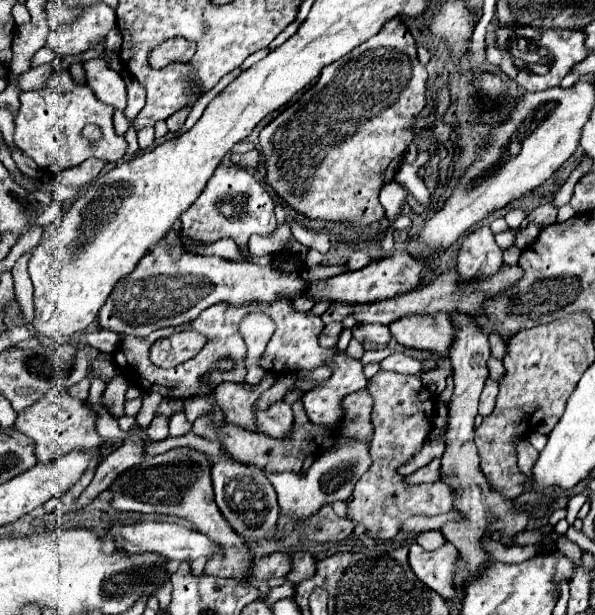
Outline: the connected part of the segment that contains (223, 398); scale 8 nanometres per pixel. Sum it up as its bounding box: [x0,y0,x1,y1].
[214,374,274,432]

